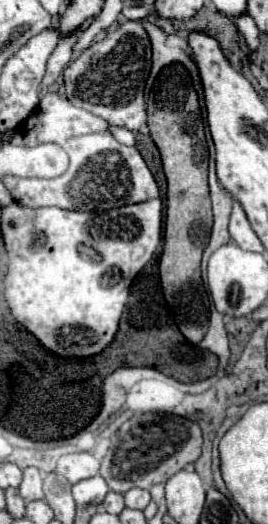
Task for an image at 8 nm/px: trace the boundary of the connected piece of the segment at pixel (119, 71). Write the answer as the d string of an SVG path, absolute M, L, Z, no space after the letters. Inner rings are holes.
M126 22L118 30L110 32L104 40L86 48L80 58L68 64L64 70L64 86L68 100L104 118L108 124L128 128L132 132L146 124L144 86L150 74L150 40L142 22Z

